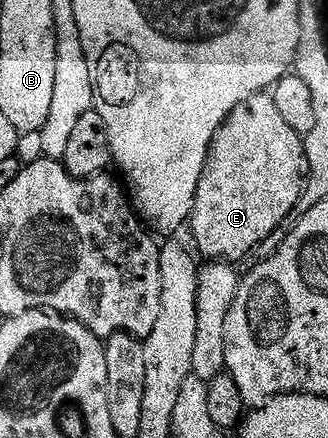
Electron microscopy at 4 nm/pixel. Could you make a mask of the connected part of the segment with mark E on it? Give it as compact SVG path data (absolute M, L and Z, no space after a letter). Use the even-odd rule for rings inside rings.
M261 93L250 97L246 101L242 101L230 113L230 117L226 117L226 121L218 129L218 133L214 133L212 144L208 150L208 156L204 162L202 169L202 177L198 181L198 189L196 196L192 202L192 217L190 220L190 228L192 227L192 239L196 242L195 250L205 255L208 261L223 261L233 265L239 264L239 259L244 259L259 243L264 243L284 222L289 222L288 214L296 211L298 201L304 192L304 184L306 182L306 172L308 171L308 152L306 150L305 140L298 133L294 133L294 129L290 129L290 125L286 125L279 110L274 106L274 97L271 93Z

